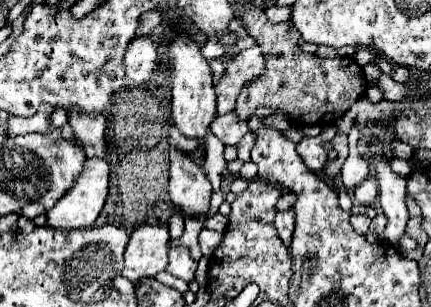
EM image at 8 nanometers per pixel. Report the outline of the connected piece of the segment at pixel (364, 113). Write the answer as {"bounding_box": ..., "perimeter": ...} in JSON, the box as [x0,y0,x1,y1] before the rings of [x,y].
{"bounding_box":[335,96,395,134],"perimeter":[[[363,96],[363,98],[357,100],[357,102],[351,106],[351,110],[347,110],[335,124],[337,124],[339,132],[349,134],[349,130],[353,128],[355,122],[363,124],[363,122],[367,122],[367,120],[381,118],[381,116],[389,114],[393,106],[395,106],[395,102],[387,102],[387,100],[381,100],[381,102],[377,102],[377,104],[371,104],[371,102]]]}

